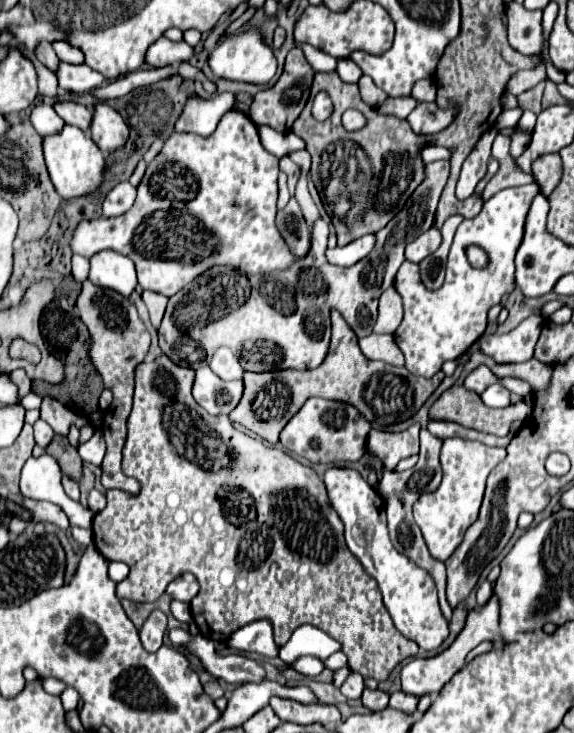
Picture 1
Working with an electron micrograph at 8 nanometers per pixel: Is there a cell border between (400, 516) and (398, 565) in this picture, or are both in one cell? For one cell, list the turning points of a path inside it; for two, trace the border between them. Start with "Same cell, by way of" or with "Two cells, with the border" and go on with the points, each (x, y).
Two cells, with the border (385, 500), (387, 531), (394, 548), (399, 553), (408, 556), (416, 566), (423, 568), (433, 578), (442, 614), (449, 622)

